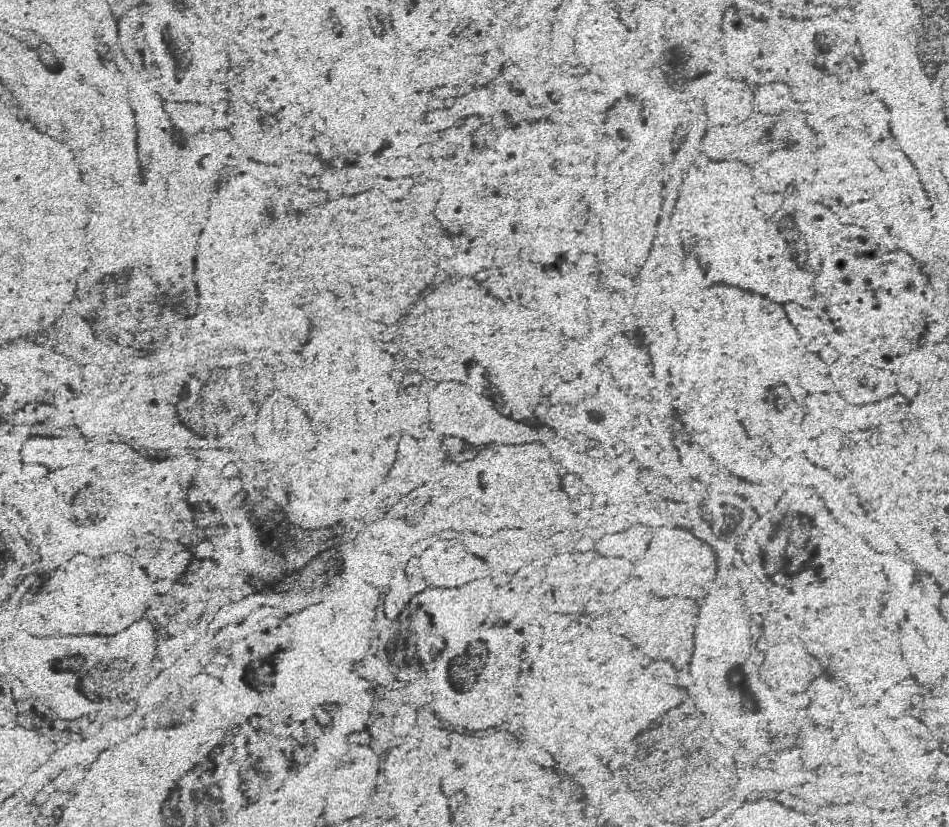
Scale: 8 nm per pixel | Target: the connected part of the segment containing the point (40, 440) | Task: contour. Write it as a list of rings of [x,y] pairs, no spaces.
[[[28,435],[22,441],[18,455],[22,455],[20,459],[42,465],[46,471],[56,471],[80,463],[80,453],[76,443],[42,435]]]

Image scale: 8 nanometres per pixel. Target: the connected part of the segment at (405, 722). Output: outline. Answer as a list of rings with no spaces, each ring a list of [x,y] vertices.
[[[398,707],[398,713],[396,713],[394,725],[392,725],[392,737],[404,739],[412,731],[414,725],[416,725],[416,709],[414,707]]]

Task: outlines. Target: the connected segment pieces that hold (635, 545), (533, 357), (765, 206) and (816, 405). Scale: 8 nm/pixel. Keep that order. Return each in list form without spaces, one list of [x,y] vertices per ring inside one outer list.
[[[636,525],[622,533],[604,537],[598,545],[598,551],[604,557],[620,557],[634,563],[646,551],[650,539],[652,539],[652,529],[644,525]]]
[[[458,283],[444,285],[422,299],[402,323],[402,335],[396,337],[396,345],[402,351],[404,361],[412,363],[416,373],[434,383],[458,381],[466,387],[474,387],[496,411],[520,421],[534,417],[544,381],[564,365],[560,343],[554,337],[552,323],[544,315],[532,313],[514,301],[488,301],[478,289],[468,289]]]
[[[758,195],[756,197],[756,207],[762,211],[762,215],[766,219],[770,219],[772,215],[776,215],[776,211],[780,211],[782,195]]]
[[[836,391],[826,395],[808,395],[806,397],[806,417],[804,417],[804,437],[816,439],[824,431],[828,431],[828,419],[832,413],[842,409],[842,399]]]

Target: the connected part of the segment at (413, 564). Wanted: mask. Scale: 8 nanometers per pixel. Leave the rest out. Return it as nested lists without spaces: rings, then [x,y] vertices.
[[[410,559],[410,561],[408,561],[406,573],[408,573],[408,583],[410,583],[412,593],[420,593],[420,591],[426,589],[426,581],[424,581],[420,569],[418,569],[418,559]]]

